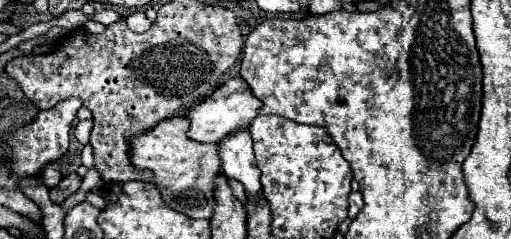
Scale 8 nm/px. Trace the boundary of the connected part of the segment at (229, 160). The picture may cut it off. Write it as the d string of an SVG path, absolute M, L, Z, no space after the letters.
M237 130L235 134L227 134L223 142L219 142L219 158L223 158L223 172L227 178L235 178L245 186L247 196L261 194L259 168L253 156L253 140L251 132Z

